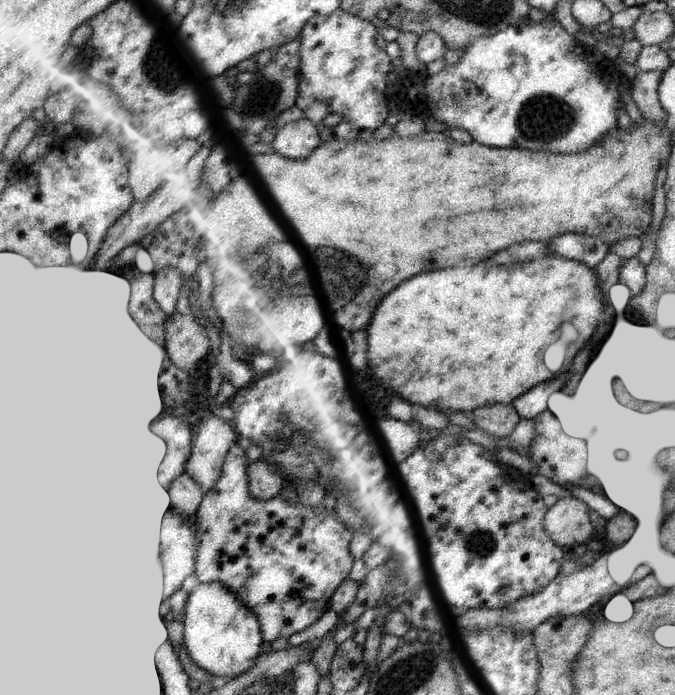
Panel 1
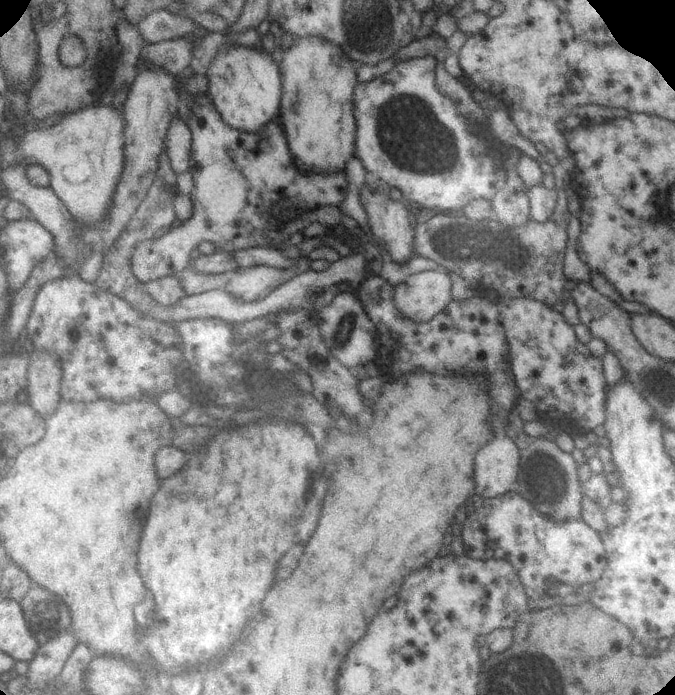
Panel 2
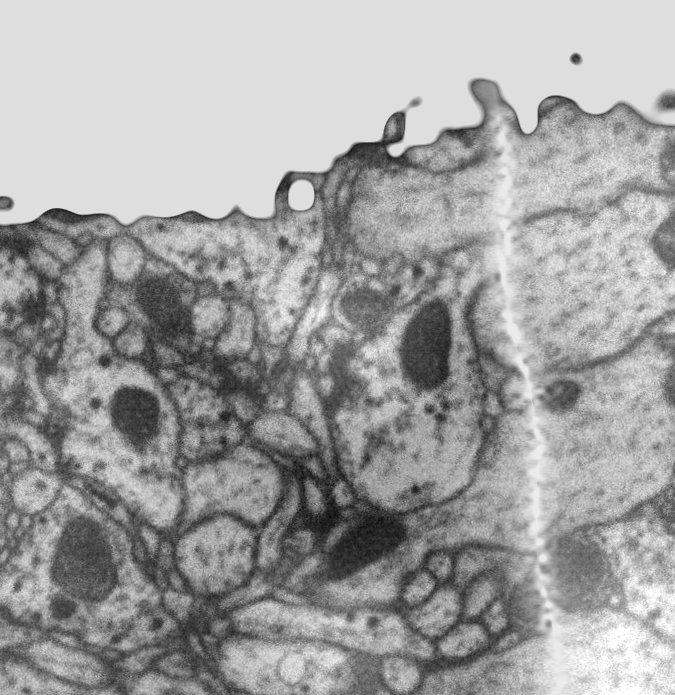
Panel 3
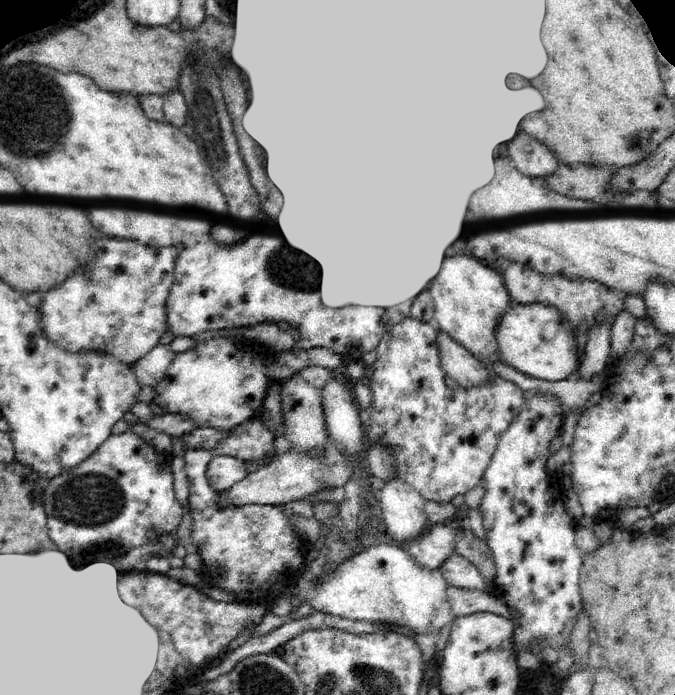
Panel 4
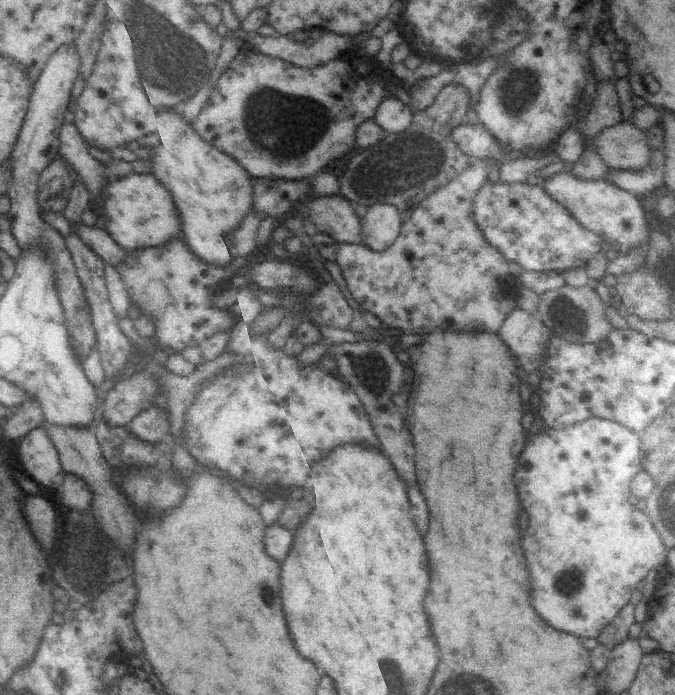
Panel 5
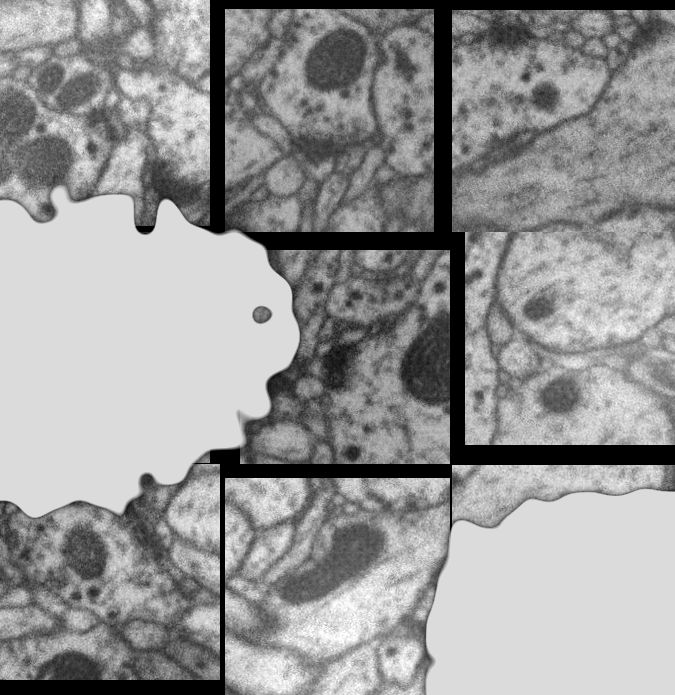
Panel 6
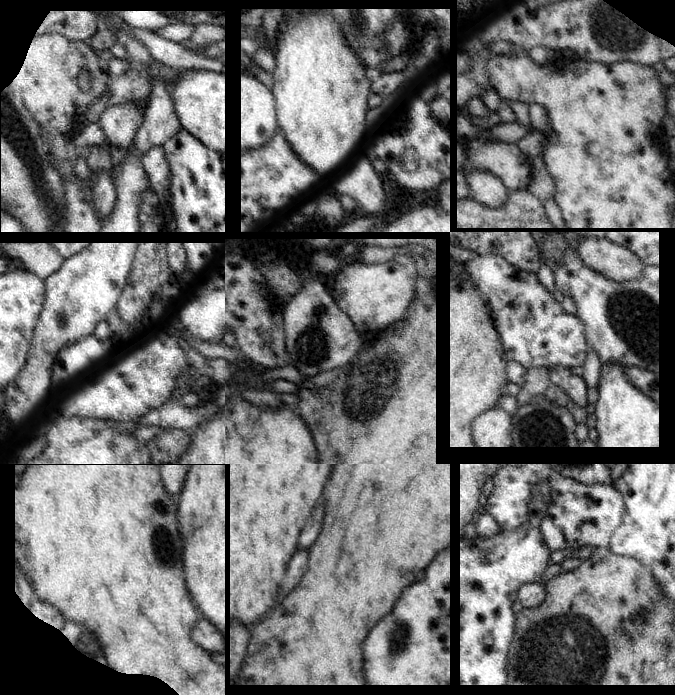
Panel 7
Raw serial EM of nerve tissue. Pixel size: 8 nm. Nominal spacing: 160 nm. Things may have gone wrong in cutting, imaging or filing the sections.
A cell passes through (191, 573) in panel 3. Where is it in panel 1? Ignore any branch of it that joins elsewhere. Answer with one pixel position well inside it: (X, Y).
(223, 637)

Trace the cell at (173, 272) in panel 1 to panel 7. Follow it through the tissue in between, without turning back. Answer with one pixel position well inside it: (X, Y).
(485, 188)

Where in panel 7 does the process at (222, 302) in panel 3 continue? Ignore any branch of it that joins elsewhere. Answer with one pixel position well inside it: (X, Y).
(370, 298)

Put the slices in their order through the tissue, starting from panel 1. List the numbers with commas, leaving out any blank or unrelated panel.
1, 7, 2, 5, 3, 6, 4

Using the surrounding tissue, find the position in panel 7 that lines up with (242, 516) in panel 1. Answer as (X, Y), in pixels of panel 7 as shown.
(301, 179)

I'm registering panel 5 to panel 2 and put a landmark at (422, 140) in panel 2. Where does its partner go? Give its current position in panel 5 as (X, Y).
(281, 116)

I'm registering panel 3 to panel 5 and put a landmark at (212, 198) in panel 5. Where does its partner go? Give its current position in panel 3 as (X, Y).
(215, 492)

